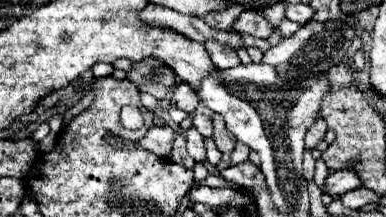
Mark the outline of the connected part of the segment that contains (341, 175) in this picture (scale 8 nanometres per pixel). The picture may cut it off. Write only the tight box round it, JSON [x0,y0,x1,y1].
[324,170,360,196]

